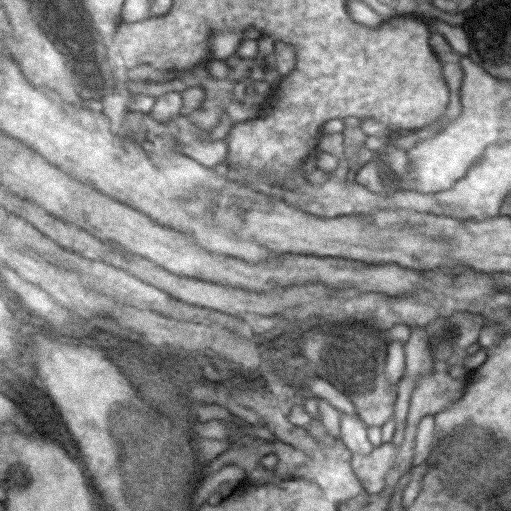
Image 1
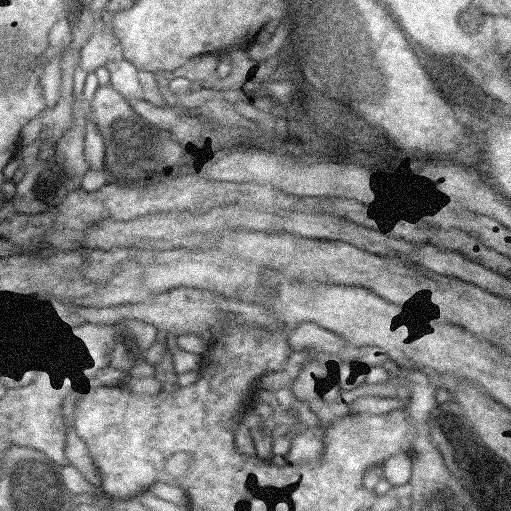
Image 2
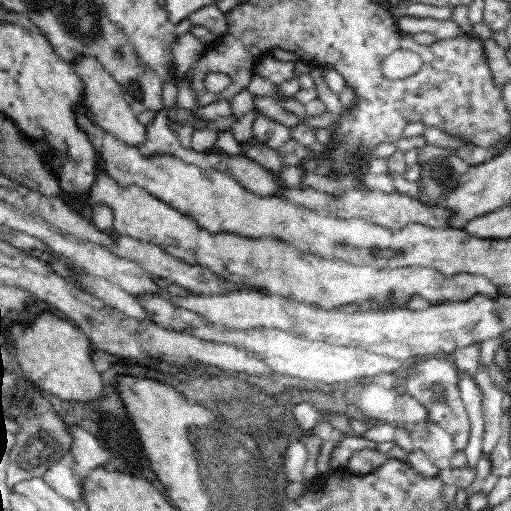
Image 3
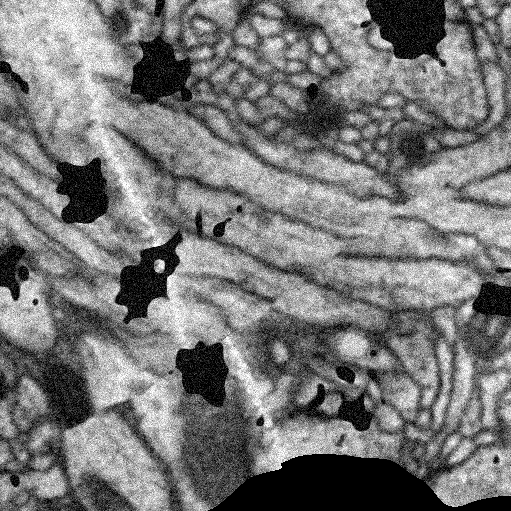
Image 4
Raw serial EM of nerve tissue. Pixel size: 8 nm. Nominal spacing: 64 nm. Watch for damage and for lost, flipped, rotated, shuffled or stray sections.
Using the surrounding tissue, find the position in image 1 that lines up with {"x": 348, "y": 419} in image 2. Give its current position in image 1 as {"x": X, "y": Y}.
{"x": 178, "y": 64}

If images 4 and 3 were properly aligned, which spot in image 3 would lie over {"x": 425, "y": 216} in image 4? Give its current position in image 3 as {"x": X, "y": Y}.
{"x": 431, "y": 263}

